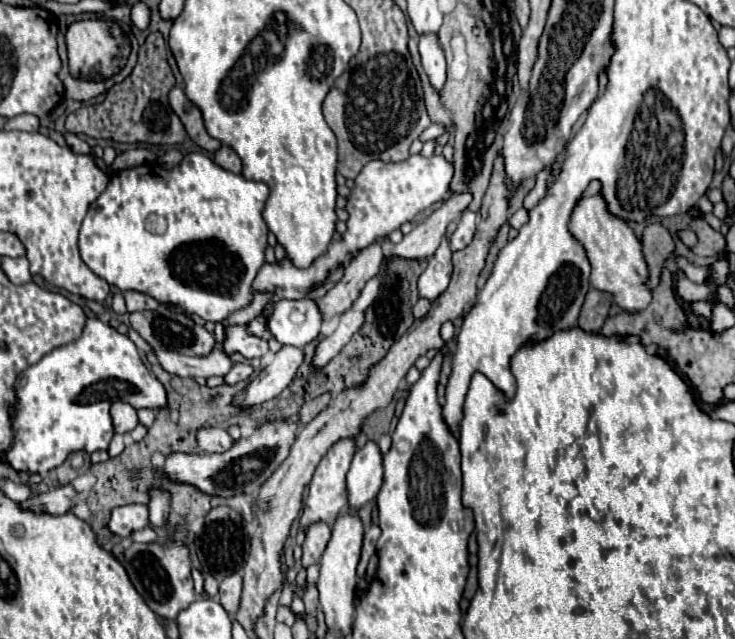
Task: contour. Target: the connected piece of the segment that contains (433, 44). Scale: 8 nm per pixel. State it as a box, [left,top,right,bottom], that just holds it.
[420,35,446,93]

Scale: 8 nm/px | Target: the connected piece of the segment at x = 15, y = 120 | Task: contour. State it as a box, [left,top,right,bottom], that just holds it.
[4,115,38,131]

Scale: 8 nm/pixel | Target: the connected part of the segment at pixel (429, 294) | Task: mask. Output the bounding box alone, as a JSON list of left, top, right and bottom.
[418,237,452,301]

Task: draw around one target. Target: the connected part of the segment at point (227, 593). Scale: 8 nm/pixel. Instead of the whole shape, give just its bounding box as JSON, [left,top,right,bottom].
[220,573,242,615]

